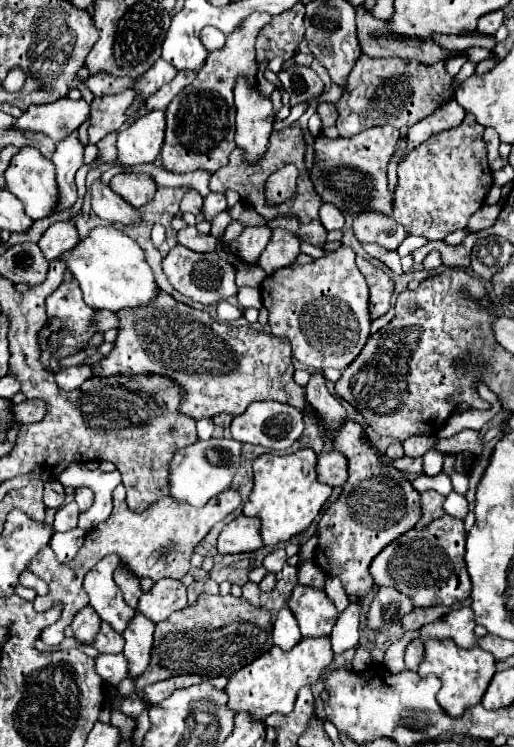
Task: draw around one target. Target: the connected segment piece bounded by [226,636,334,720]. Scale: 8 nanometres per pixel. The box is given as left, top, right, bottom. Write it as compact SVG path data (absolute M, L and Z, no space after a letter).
M330 636L302 638L288 652L284 652L278 646L272 646L268 652L264 652L252 664L240 668L240 672L230 676L230 682L226 686L228 706L234 712L244 710L258 720L264 720L266 716L270 716L274 712L290 714L294 710L298 690L302 686L316 684L320 680L322 672L332 664L332 660L334 660L334 652L332 652L332 644L330 644Z

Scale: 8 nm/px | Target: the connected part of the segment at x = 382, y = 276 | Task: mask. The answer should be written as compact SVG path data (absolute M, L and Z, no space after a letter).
M358 256L356 264L358 264L360 272L364 274L364 278L372 280L370 282L370 312L372 312L372 318L380 318L390 308L390 298L394 292L394 286L390 282L392 278L362 256Z

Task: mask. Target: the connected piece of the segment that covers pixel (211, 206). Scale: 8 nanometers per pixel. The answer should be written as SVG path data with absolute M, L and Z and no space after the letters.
M210 192L210 194L204 198L204 208L202 208L206 220L212 222L212 218L218 216L222 210L226 210L226 196L220 194L220 192L216 192L216 194Z

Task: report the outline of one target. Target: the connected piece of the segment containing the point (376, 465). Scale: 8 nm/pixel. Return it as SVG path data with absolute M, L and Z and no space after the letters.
M346 420L340 436L334 440L334 448L348 456L348 482L342 488L340 500L330 504L318 522L318 546L314 552L314 564L326 574L340 578L344 590L350 596L364 598L372 590L372 576L368 572L370 562L380 550L384 550L402 532L414 528L422 518L420 492L412 482L396 468L388 468L382 460L362 442L362 426Z

